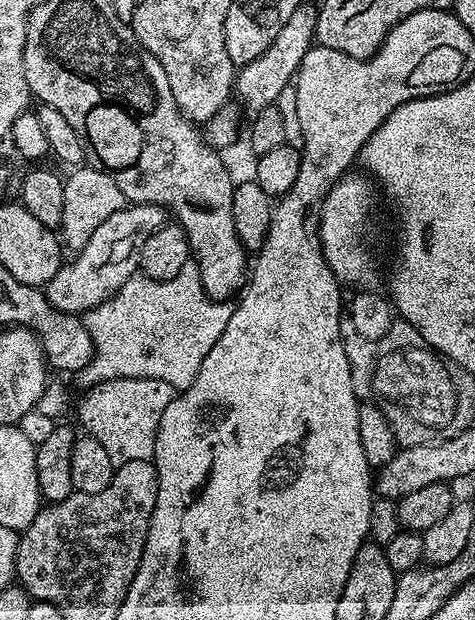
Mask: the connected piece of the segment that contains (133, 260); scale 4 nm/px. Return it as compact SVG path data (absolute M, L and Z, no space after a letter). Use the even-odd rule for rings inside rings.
M135 202L127 204L119 212L107 216L99 228L95 228L95 233L91 235L91 240L82 250L76 251L72 255L73 259L66 261L55 272L55 276L49 285L44 287L45 299L64 314L84 315L84 310L93 310L97 305L118 294L138 273L141 265L141 249L143 244L159 228L167 225L166 207L156 206L155 204L143 204ZM102 301L102 302L101 302ZM101 302L101 303L100 303Z

